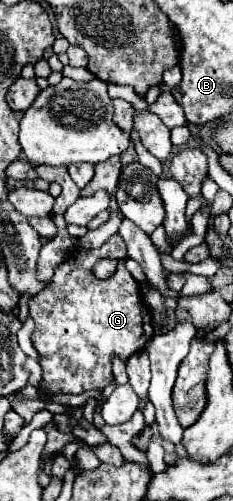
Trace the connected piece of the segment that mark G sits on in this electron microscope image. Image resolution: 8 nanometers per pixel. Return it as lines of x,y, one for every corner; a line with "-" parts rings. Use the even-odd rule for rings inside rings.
114,234
110,240
106,240
104,246
92,248
92,250
74,250
68,260
60,262
54,268
54,280
48,288
44,288
40,294
32,296
28,302
30,318
34,320
36,328
32,332
32,344
40,352
40,366
44,382
42,386
48,392
84,392
84,388
90,384
92,388
104,390
112,382
112,358
118,356
122,360
128,360
132,354
140,352
146,342
154,336
152,328
152,316
146,304
140,298
138,282
132,278
132,274
126,270
124,262
128,260
126,244
122,236
-
102,258
116,258
118,270
108,280
98,280
92,274
92,268

